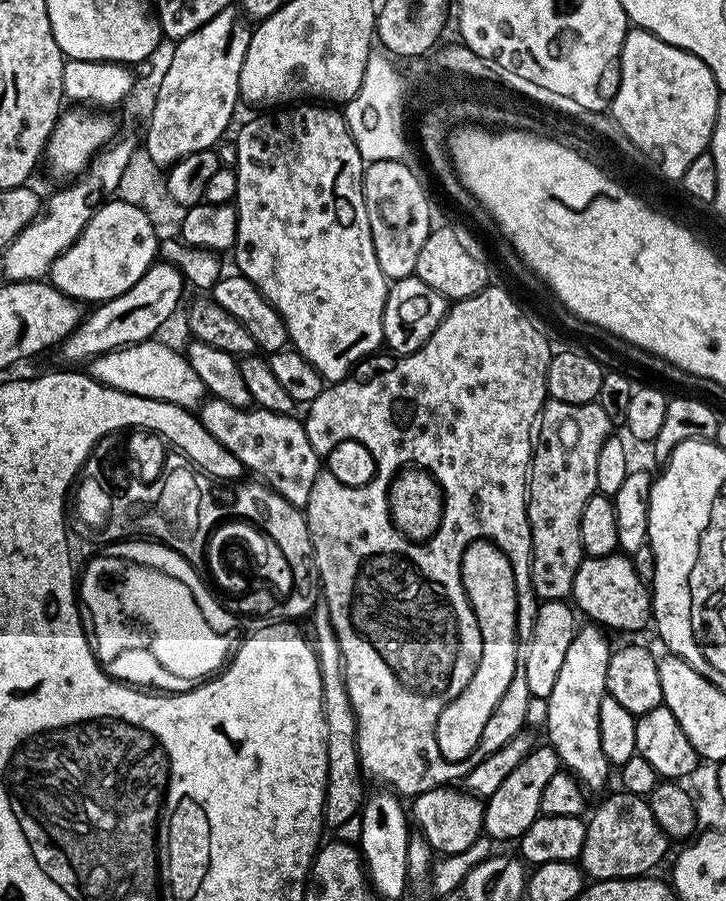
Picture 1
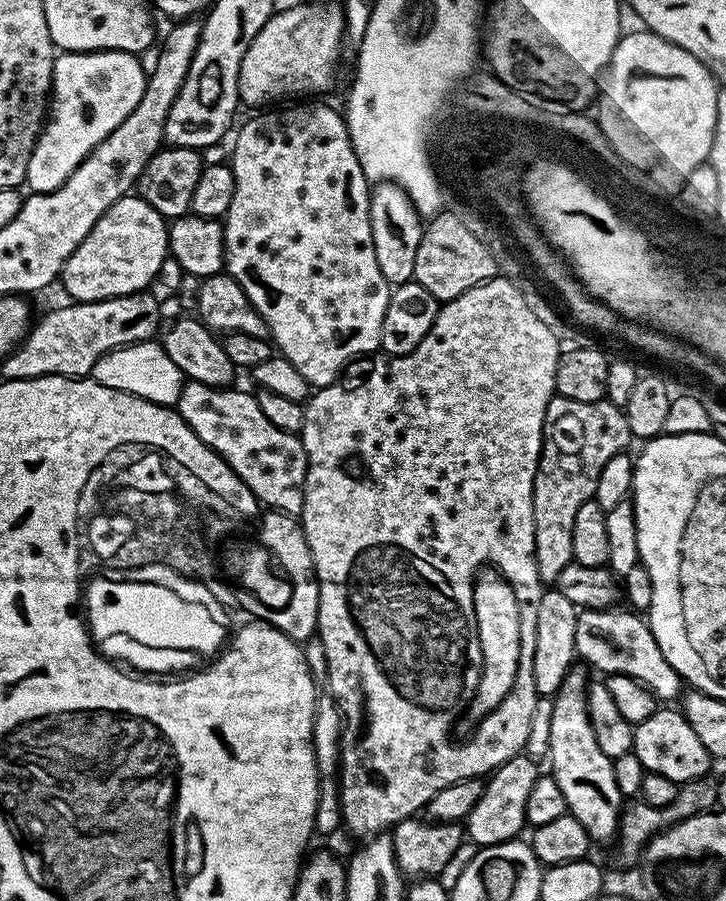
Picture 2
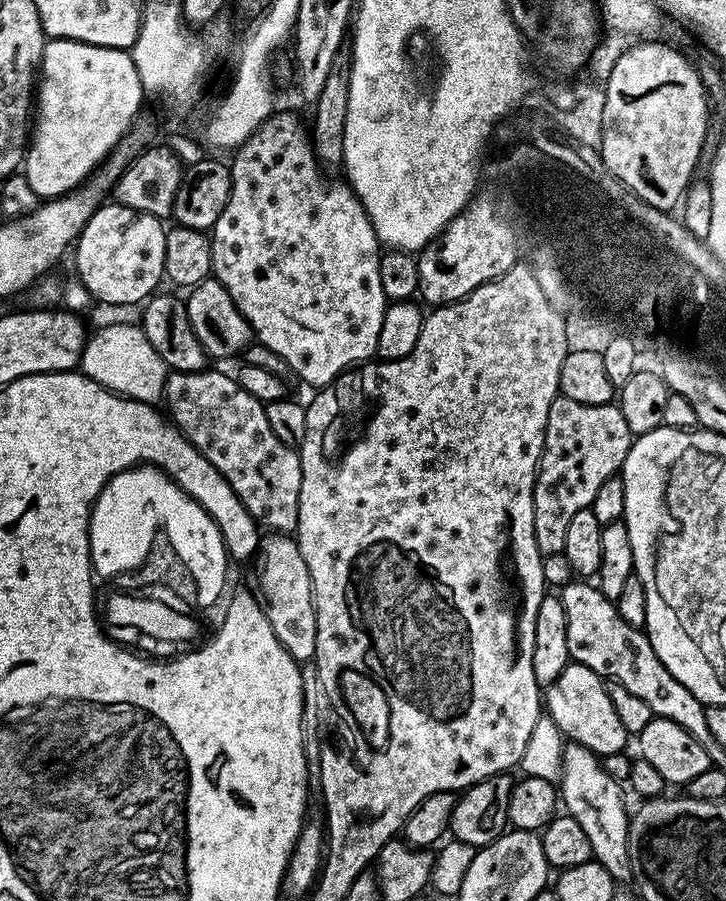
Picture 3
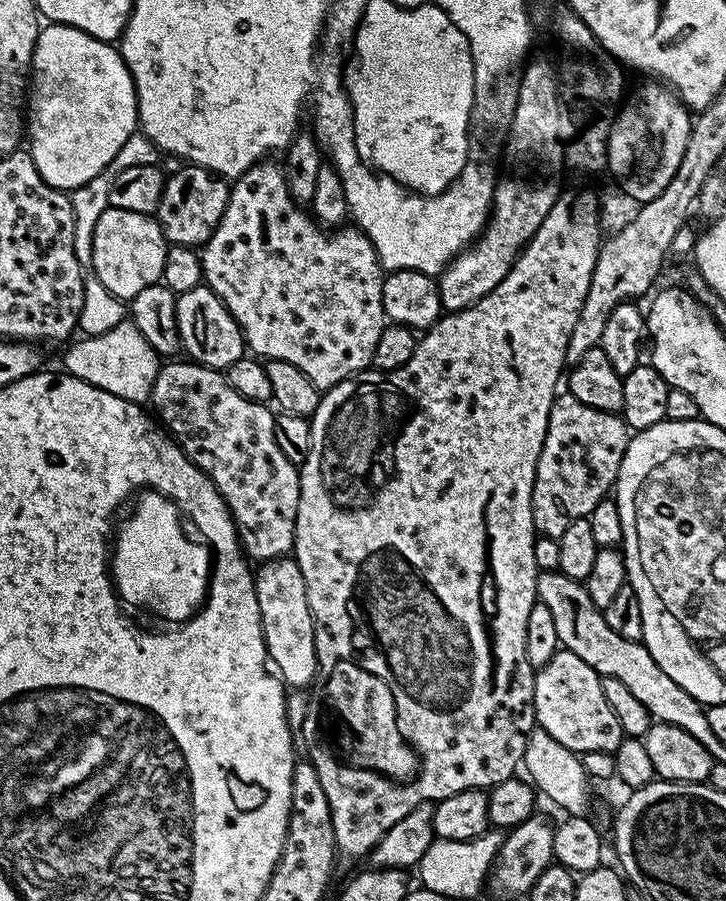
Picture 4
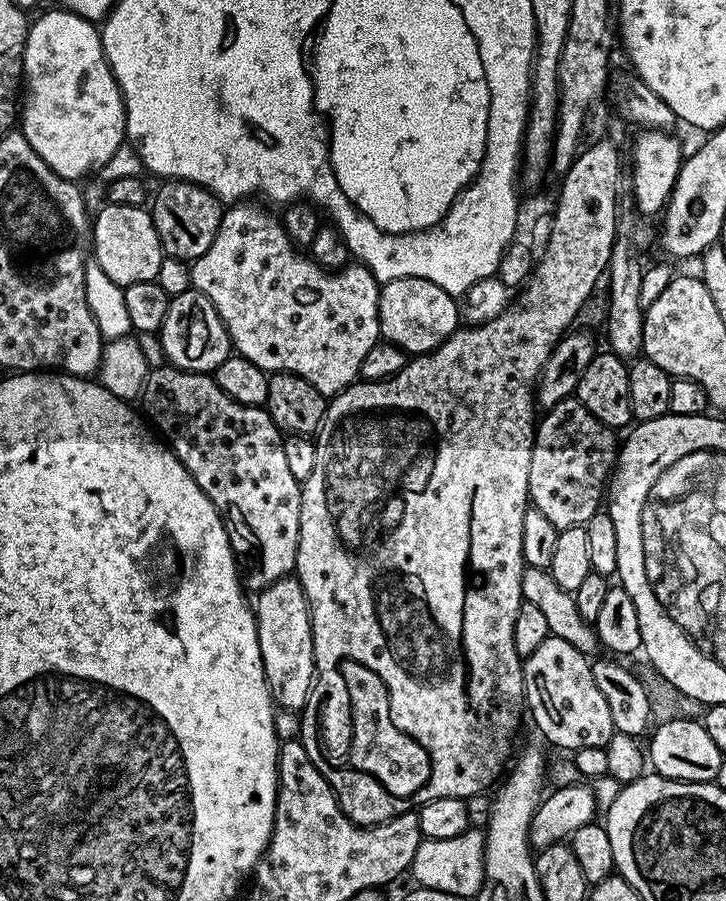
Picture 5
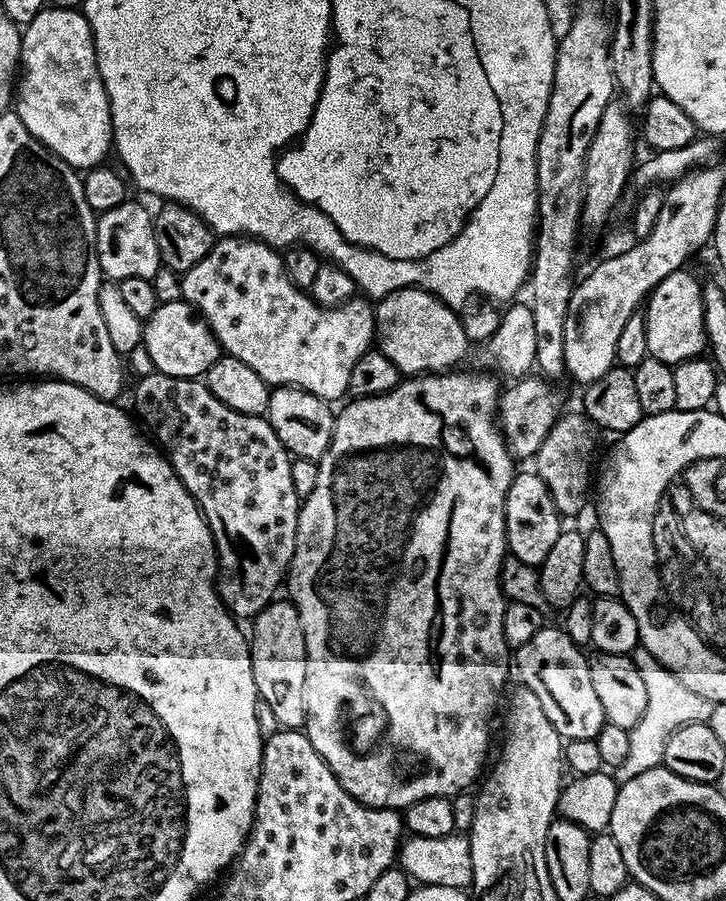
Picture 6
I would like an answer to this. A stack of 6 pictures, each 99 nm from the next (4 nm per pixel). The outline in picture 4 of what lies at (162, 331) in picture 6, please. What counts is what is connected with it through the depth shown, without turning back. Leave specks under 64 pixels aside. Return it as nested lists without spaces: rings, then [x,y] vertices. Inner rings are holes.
[[[201,286],[179,293],[176,296],[176,324],[180,347],[184,352],[188,351],[189,361],[205,364],[207,368],[227,370],[246,355],[244,332],[212,288]]]

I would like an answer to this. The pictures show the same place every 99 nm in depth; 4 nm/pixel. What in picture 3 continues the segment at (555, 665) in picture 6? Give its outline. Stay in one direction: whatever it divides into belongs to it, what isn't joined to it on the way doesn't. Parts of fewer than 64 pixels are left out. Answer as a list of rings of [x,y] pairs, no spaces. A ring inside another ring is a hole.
[[[569,662],[555,682],[547,685],[546,714],[557,724],[564,738],[586,746],[601,758],[627,749],[630,734],[619,720],[618,713],[614,710],[614,702],[610,702],[605,681],[586,666]]]

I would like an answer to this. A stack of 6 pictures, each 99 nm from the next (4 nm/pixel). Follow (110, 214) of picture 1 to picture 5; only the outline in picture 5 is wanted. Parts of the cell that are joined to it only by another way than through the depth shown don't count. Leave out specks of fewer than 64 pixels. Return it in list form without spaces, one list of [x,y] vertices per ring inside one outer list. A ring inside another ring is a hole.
[[[105,203],[95,213],[90,228],[90,248],[98,266],[122,289],[128,288],[132,283],[155,281],[158,266],[162,266],[165,257],[158,230],[154,230],[152,213],[144,206],[135,208]]]

